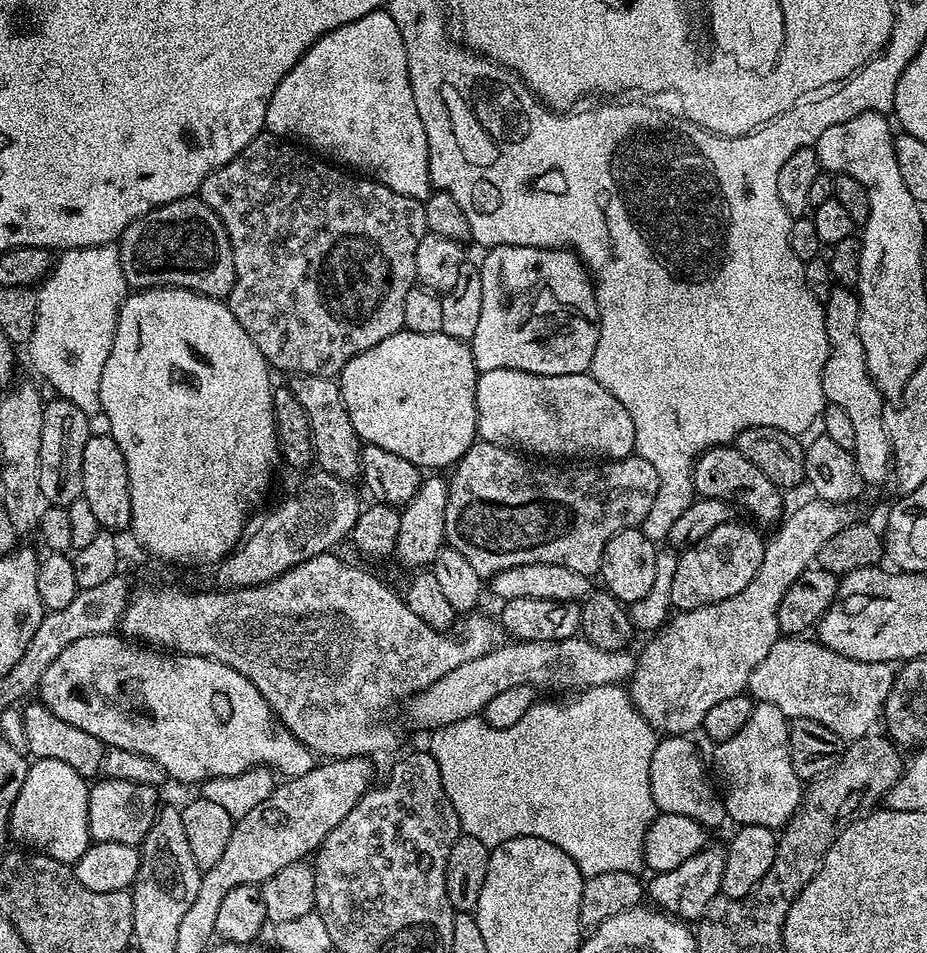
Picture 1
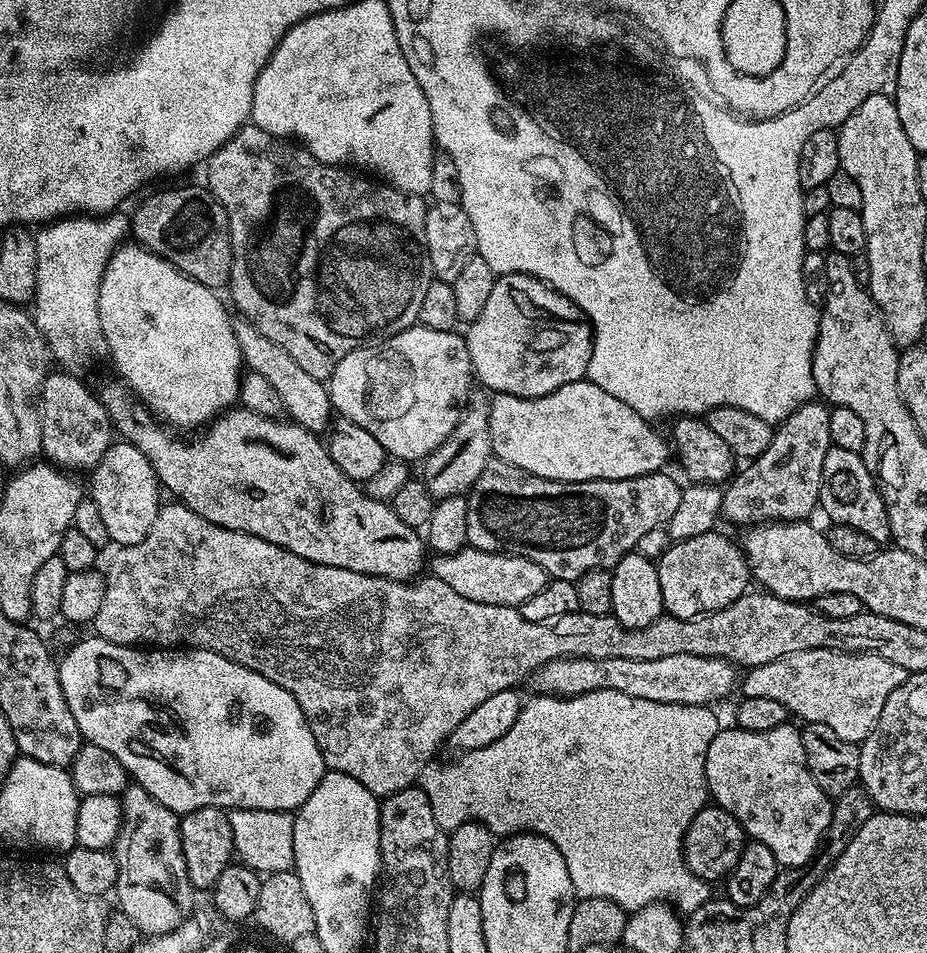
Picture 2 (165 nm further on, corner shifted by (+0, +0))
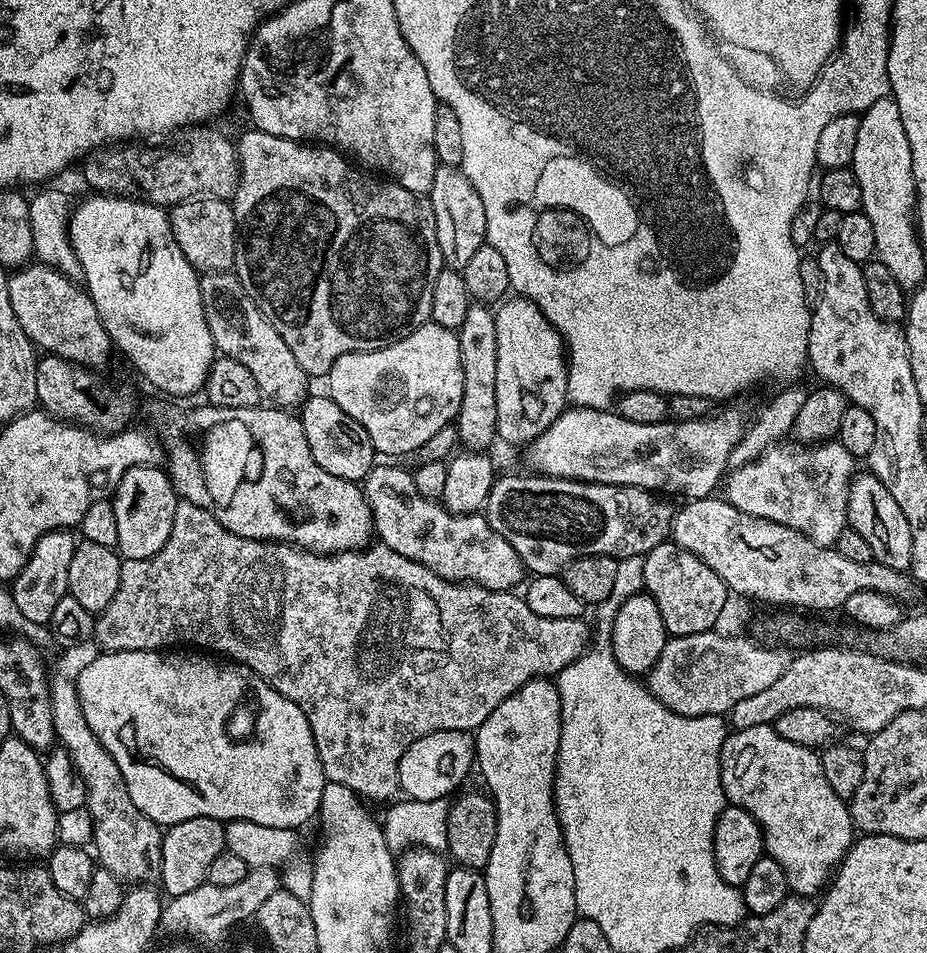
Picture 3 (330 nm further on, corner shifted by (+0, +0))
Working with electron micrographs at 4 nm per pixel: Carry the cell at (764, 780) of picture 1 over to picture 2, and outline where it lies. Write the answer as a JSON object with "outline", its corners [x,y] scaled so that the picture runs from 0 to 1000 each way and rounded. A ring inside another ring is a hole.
{"outline":[[[853,759],[835,762],[835,766],[822,766],[821,768],[810,768],[797,762],[789,763],[778,763],[777,768],[770,774],[770,779],[766,779],[766,787],[762,787],[762,821],[764,822],[765,836],[770,841],[771,847],[783,850],[787,854],[792,854],[792,858],[796,858],[803,876],[808,882],[827,888],[831,891],[831,896],[835,896],[838,908],[843,912],[864,911],[867,907],[876,906],[876,899],[879,898],[880,891],[885,888],[885,882],[889,880],[889,872],[895,867],[899,841],[882,825],[875,814],[874,808],[871,806],[871,793],[866,787],[864,765],[862,763],[854,764],[855,761]]]}

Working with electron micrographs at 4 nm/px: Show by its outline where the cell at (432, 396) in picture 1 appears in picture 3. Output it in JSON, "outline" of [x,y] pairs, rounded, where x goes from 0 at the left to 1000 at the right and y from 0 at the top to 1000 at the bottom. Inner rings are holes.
{"outline":[[[465,338],[456,340],[448,344],[438,355],[434,355],[415,365],[399,367],[398,369],[369,371],[362,377],[358,387],[355,388],[352,402],[354,402],[354,407],[352,407],[353,414],[357,416],[360,422],[365,422],[365,426],[369,426],[369,430],[373,430],[373,434],[378,434],[378,439],[382,439],[382,443],[386,443],[386,447],[391,447],[391,451],[395,451],[395,455],[399,455],[401,469],[406,471],[411,480],[427,481],[423,478],[436,478],[439,474],[440,477],[447,476],[463,460],[468,460],[468,455],[472,455],[472,451],[477,451],[482,445],[489,444],[496,432],[496,423],[498,422],[498,371],[496,370],[496,354],[487,344],[478,344]]]}

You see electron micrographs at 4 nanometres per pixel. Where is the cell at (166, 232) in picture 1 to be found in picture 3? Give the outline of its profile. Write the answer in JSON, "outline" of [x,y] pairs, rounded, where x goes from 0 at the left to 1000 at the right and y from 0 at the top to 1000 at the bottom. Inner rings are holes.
{"outline":[[[217,208],[187,214],[183,218],[186,240],[196,267],[201,267],[213,286],[245,285],[255,276],[255,230],[246,210]]]}

